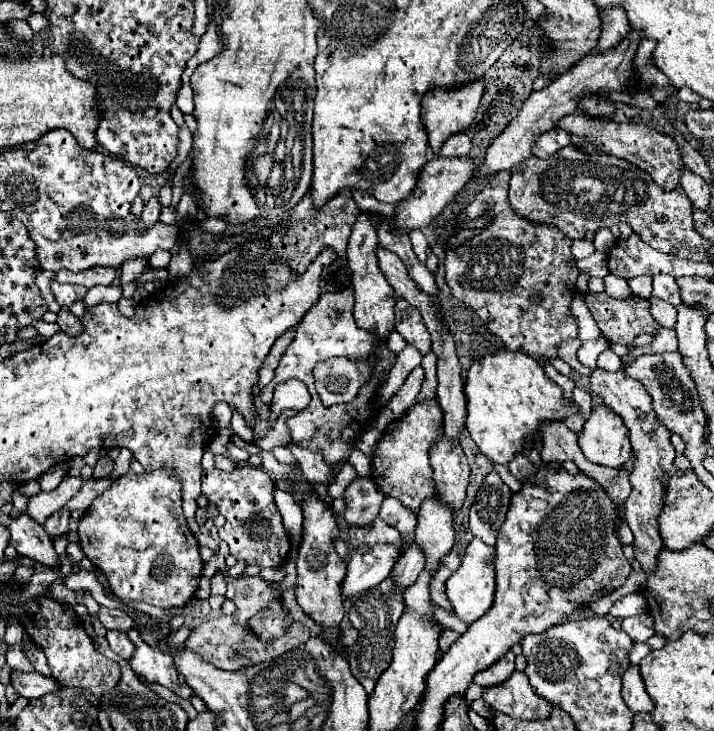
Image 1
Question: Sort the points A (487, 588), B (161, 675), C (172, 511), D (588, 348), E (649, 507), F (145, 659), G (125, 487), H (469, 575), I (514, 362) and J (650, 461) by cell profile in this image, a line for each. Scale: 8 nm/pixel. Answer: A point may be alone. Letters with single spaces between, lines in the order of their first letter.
A H
B F
C G
D
E J
I

